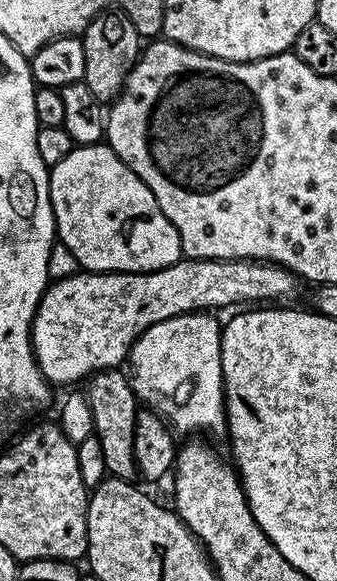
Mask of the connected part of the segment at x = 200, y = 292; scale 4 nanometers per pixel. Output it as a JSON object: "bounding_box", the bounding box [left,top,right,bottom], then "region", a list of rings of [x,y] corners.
{"bounding_box":[31,257,301,384],"region":[[[180,257],[173,265],[156,271],[89,271],[83,269],[64,279],[54,280],[44,291],[41,301],[35,310],[35,319],[31,322],[31,350],[35,353],[39,372],[43,374],[43,378],[47,380],[48,384],[75,383],[78,379],[84,378],[83,380],[86,380],[88,377],[96,375],[99,371],[109,371],[126,364],[131,353],[131,346],[139,340],[141,333],[145,333],[145,329],[157,325],[161,321],[169,321],[169,317],[192,313],[207,313],[215,309],[211,307],[236,306],[235,308],[238,308],[240,305],[275,305],[283,301],[279,299],[293,298],[298,293],[299,286],[301,286],[299,276],[288,271],[286,267],[279,267],[275,263],[261,263],[253,259],[189,259]]]}

